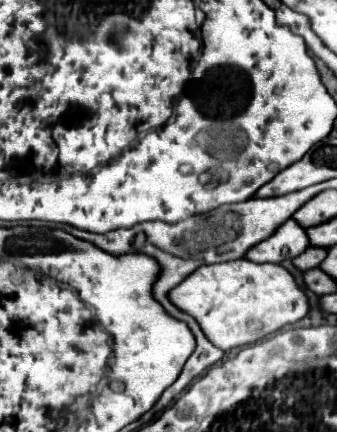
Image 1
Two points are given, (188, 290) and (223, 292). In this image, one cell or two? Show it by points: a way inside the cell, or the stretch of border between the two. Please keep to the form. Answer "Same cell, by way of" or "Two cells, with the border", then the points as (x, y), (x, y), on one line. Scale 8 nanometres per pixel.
Same cell, by way of (199, 285), (211, 292)

